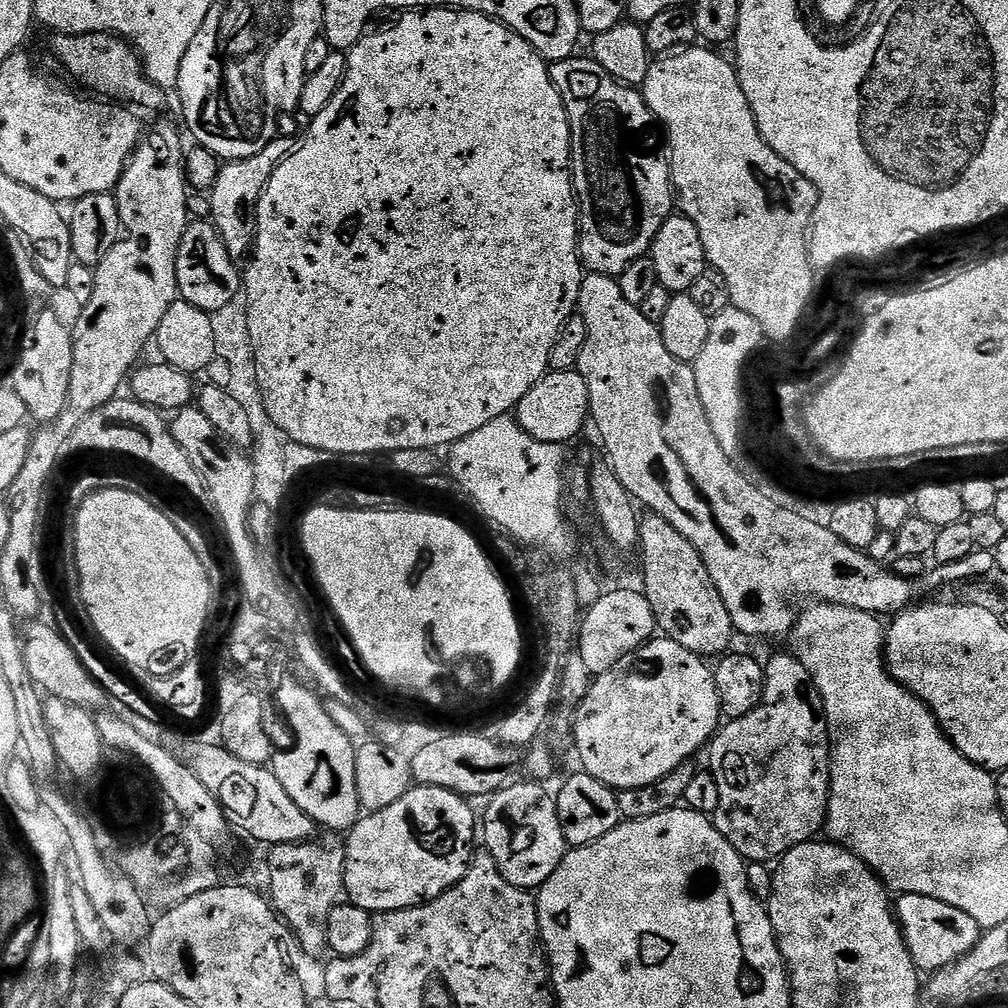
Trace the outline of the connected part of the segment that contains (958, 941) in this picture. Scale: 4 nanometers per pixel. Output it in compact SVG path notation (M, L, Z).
M906 892L899 899L895 901L894 911L921 969L948 968L970 954L979 943L982 927L979 921L966 914L966 910L958 910L958 906L922 894Z

